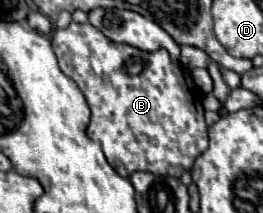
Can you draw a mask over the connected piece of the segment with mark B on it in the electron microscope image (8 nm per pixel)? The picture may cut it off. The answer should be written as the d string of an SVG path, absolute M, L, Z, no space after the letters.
M71 22L67 28L53 30L51 44L61 72L73 78L87 98L87 104L91 108L87 134L93 140L101 142L107 162L119 176L129 178L133 172L145 170L155 176L181 178L183 172L189 172L193 168L193 160L197 160L197 156L209 146L207 124L201 106L203 94L183 72L183 68L177 62L171 62L167 50L161 48L157 52L143 52L129 44L113 42L89 22Z

